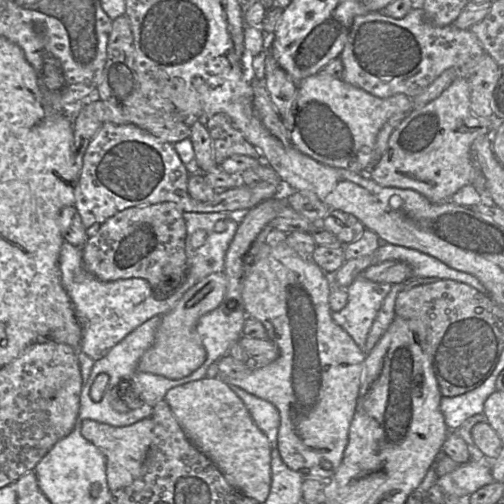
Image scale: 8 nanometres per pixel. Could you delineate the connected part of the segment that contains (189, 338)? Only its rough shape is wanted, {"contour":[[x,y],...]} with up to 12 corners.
{"contour":[[224,272],[191,287],[162,315],[138,371],[181,379],[207,354],[197,332],[222,303]]}

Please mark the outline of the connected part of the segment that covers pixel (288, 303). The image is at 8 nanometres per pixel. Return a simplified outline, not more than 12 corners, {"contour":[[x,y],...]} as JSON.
{"contour":[[271,229],[247,316],[279,349],[218,377],[277,408],[277,449],[332,478],[367,355],[332,319],[330,277]]}

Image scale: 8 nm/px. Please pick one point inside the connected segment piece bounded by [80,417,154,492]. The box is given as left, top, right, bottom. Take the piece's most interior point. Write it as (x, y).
(125, 449)

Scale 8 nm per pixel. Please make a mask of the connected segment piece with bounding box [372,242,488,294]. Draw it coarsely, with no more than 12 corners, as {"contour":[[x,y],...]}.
{"contour":[[382,242],[377,265],[387,260],[411,266],[407,281],[454,280],[488,294],[474,275],[420,251]]}

